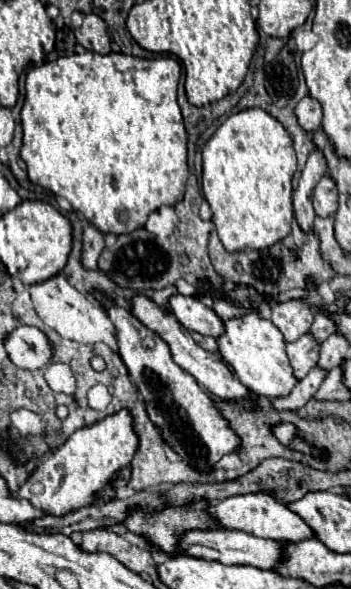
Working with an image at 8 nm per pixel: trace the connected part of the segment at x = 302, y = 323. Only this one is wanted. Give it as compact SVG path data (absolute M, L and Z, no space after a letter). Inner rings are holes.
M310 283L306 297L284 301L284 303L274 303L270 321L282 331L284 341L290 343L310 331L314 313L318 311L320 305L322 305L322 299L316 293L316 287Z

